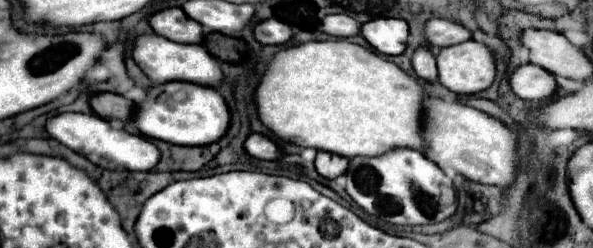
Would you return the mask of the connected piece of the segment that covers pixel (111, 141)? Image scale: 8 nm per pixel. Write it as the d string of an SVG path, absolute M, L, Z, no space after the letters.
M58 114L48 120L46 130L52 138L68 146L70 150L82 154L88 158L92 164L102 166L106 170L128 170L128 172L150 172L158 162L160 162L160 150L156 144L144 136L128 134L126 130L116 130L112 128L104 118L96 114Z

